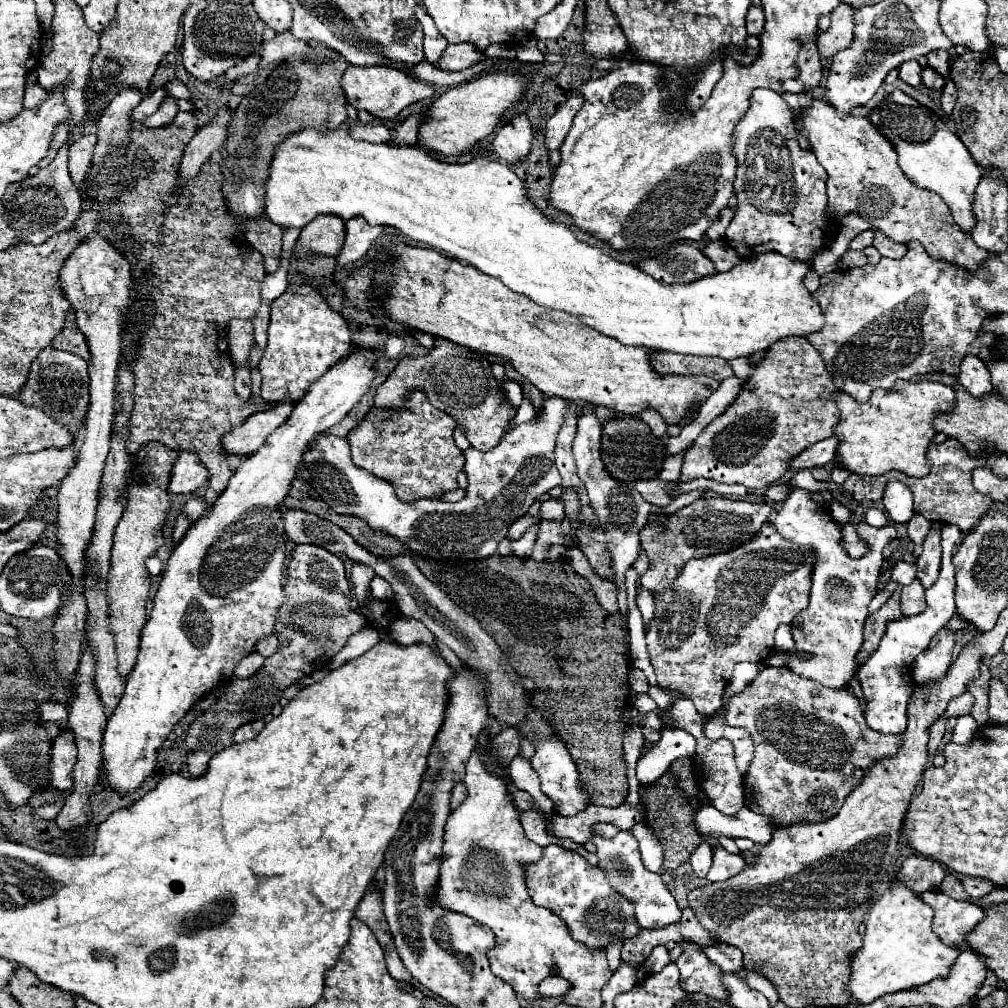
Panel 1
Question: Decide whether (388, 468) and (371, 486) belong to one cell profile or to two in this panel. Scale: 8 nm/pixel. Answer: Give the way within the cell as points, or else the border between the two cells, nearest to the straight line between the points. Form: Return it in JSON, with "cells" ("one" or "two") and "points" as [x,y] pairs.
{"cells":"two","points":[[351,450],[353,463],[357,467],[362,467],[369,473],[382,477],[389,483],[392,483],[399,499],[408,502],[412,501]]}

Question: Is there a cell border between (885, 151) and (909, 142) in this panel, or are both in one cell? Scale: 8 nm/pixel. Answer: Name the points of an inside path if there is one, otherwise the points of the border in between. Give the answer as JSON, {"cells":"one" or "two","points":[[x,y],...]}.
{"cells":"two","points":[[868,117],[887,136],[887,139],[890,139],[891,143],[895,144],[895,149],[897,149],[899,154],[900,166],[915,183]]}

